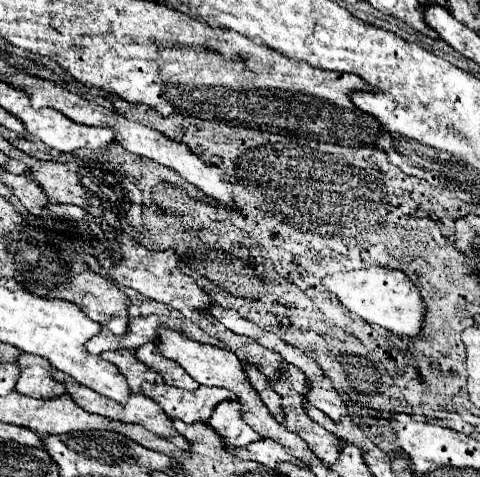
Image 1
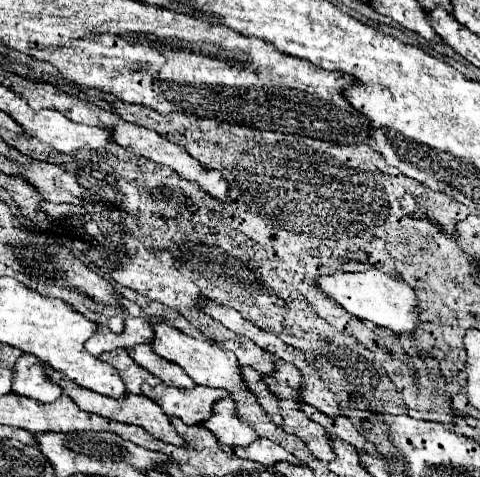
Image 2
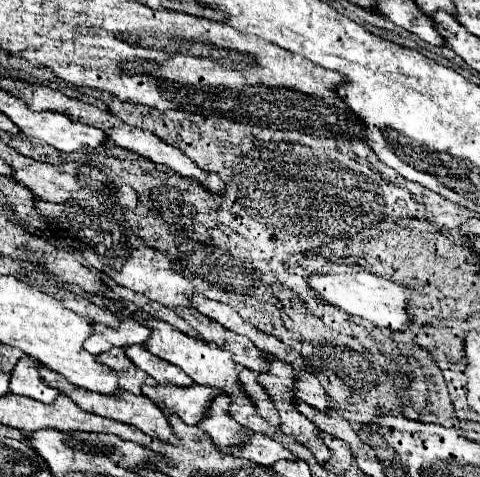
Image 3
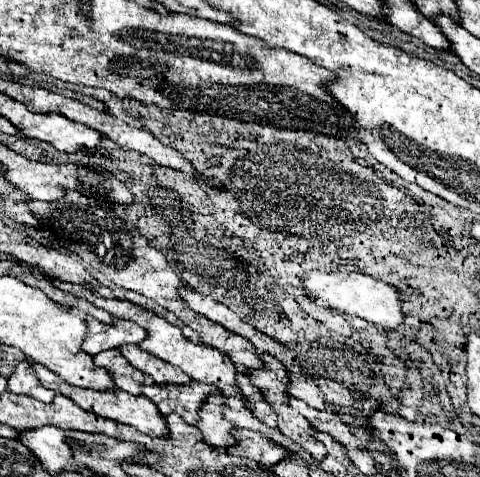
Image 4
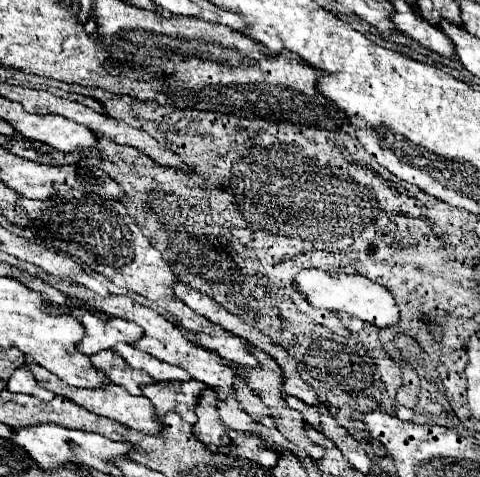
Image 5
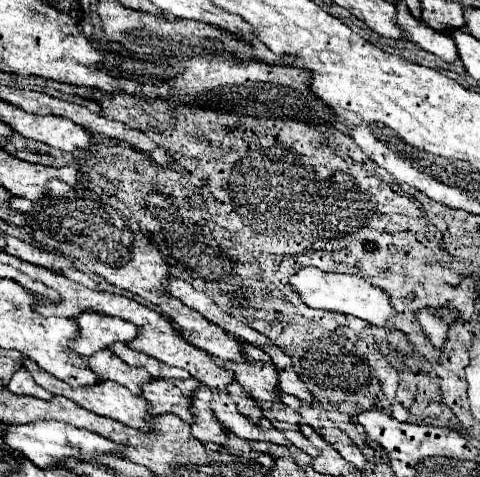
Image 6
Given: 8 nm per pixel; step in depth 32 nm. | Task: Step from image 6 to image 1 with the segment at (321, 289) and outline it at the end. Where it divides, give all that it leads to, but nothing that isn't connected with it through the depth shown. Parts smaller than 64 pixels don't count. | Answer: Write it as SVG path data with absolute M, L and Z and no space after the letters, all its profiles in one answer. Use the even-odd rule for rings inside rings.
M370 266L364 270L338 272L326 276L322 278L322 286L330 294L334 294L340 300L340 304L344 304L344 308L360 316L362 320L378 324L390 332L396 332L398 336L410 336L410 338L420 336L424 304L420 300L416 286L404 276L404 272L388 270L382 266Z

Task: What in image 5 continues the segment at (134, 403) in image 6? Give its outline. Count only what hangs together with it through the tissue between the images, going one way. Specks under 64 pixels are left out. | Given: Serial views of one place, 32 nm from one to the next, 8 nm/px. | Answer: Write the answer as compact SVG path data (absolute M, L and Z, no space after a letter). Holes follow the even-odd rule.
M26 360L26 366L32 370L34 378L38 384L42 384L46 390L54 392L54 394L60 394L72 402L76 402L78 406L94 412L94 414L100 414L100 416L106 416L106 418L112 418L124 426L130 426L134 430L140 430L140 432L156 432L156 428L160 426L158 422L158 416L152 412L152 404L148 398L144 396L132 396L130 392L126 392L124 388L116 386L116 384L106 384L106 386L100 386L100 388L72 388L72 386L66 386L62 380L58 380L52 372L46 372L44 368L40 368L36 362L30 362Z

